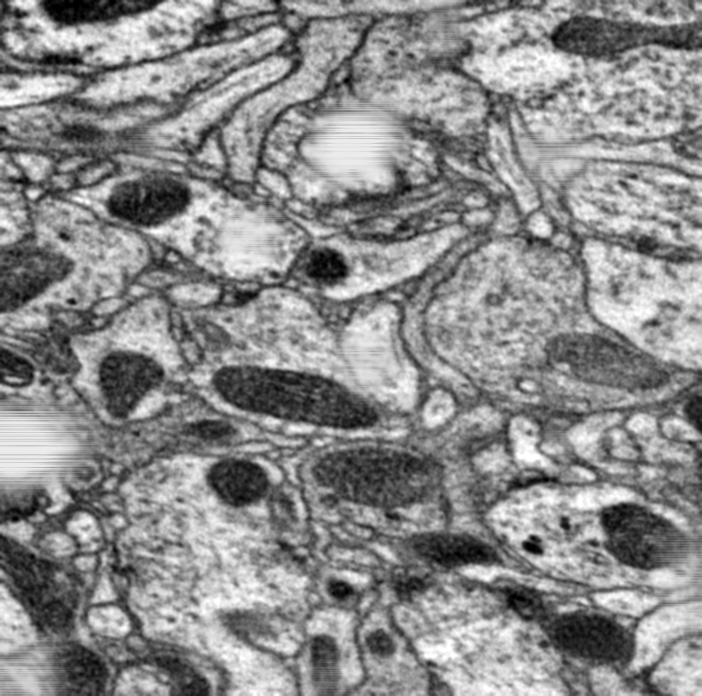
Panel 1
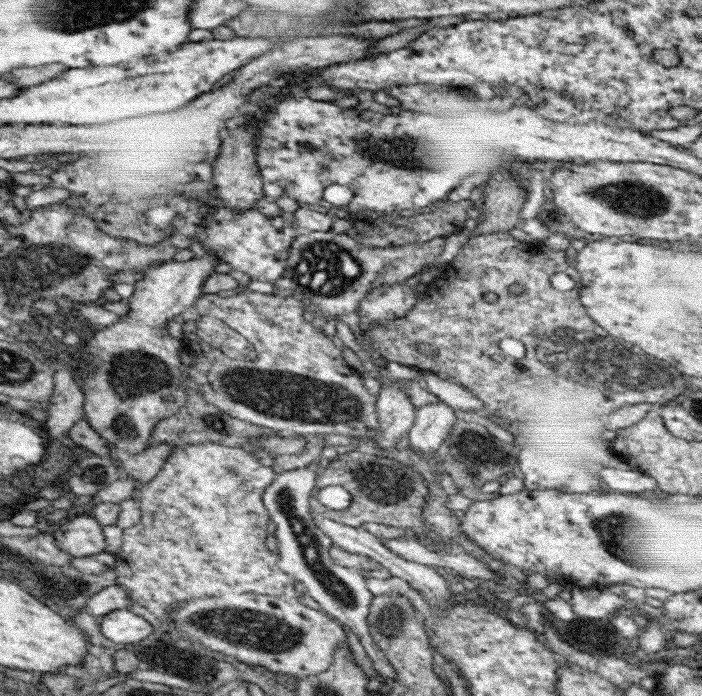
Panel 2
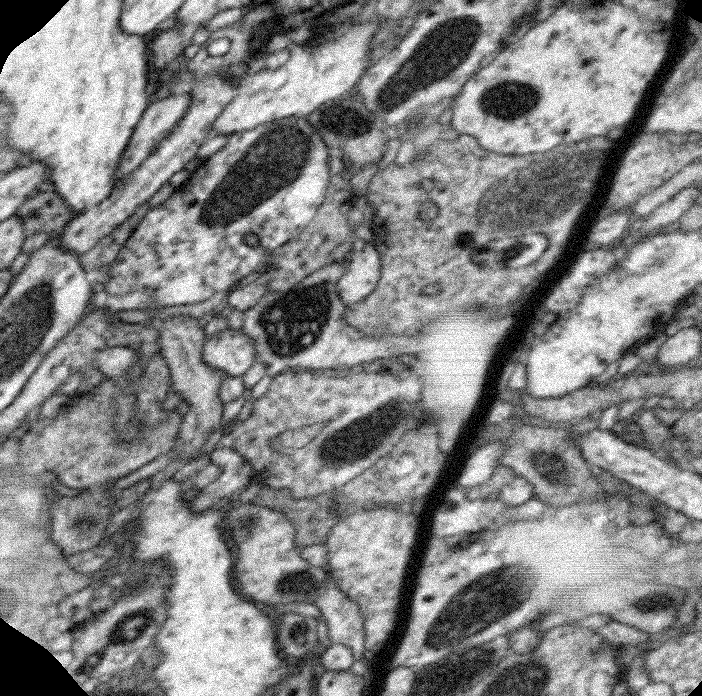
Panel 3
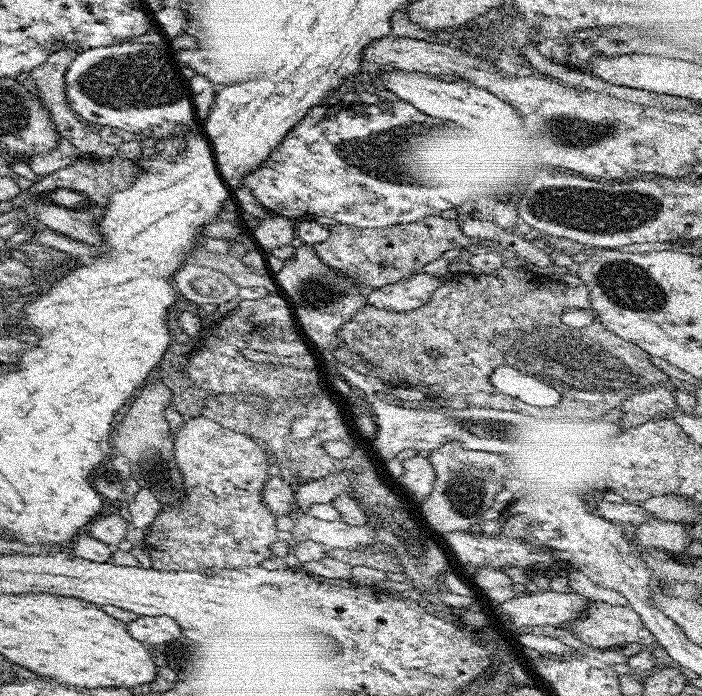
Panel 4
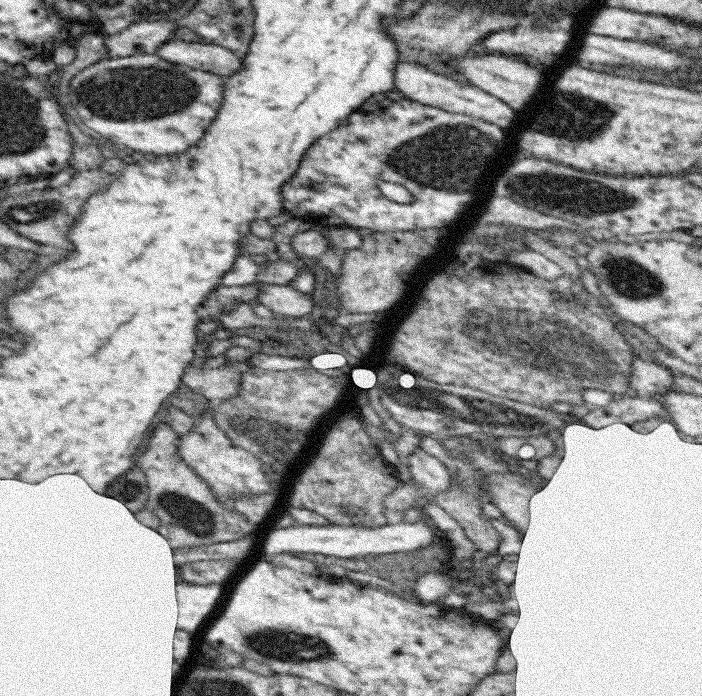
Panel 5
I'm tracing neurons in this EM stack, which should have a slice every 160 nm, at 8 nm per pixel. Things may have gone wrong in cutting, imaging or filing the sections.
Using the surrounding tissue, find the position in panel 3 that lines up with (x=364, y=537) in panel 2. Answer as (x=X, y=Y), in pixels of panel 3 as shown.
(x=476, y=455)

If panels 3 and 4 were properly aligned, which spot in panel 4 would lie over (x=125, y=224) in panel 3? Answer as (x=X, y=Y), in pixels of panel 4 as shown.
(x=279, y=93)

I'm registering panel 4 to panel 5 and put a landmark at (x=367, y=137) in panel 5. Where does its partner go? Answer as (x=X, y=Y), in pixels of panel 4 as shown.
(x=342, y=132)

